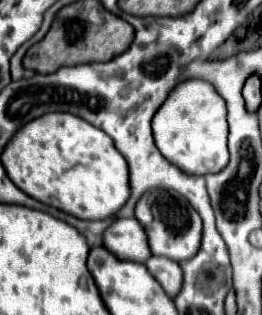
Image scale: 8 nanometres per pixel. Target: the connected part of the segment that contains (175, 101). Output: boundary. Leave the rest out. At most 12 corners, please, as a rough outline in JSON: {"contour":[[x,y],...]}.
{"contour":[[188,80],[152,122],[160,154],[190,176],[230,162],[224,98]]}

